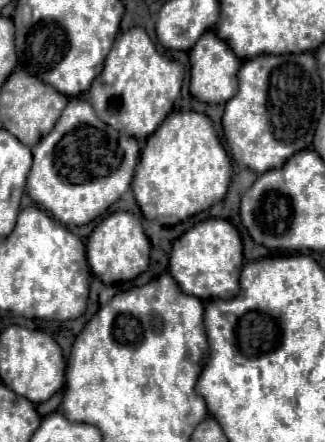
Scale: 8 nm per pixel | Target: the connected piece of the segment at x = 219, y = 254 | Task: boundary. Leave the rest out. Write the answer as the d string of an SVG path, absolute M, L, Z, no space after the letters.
M208 218L188 232L184 232L172 246L170 274L176 278L178 286L192 296L202 300L208 298L234 298L240 290L240 272L244 266L242 240L238 230L222 218Z

